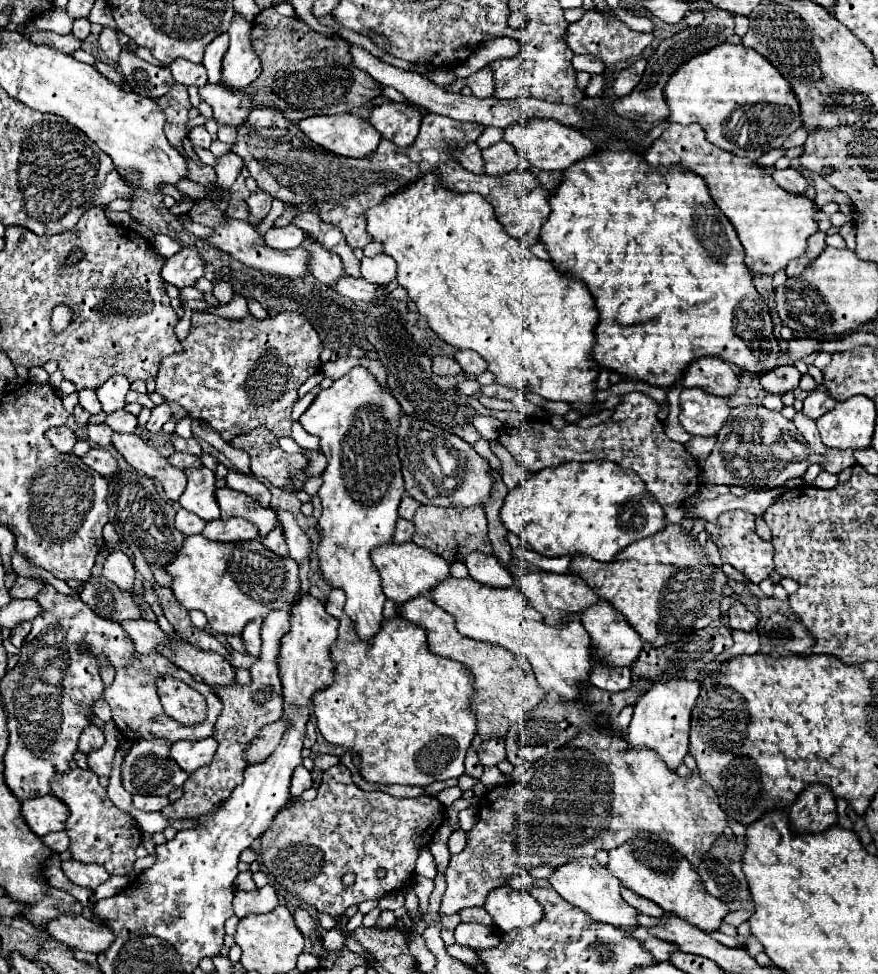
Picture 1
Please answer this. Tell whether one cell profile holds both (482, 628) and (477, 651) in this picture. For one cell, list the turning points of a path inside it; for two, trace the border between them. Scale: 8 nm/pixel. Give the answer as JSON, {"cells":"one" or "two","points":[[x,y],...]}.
{"cells":"two","points":[[456,622],[456,627],[459,629],[459,632],[463,636],[468,636],[473,640],[480,640],[484,643],[498,644],[500,647],[506,649]]}

